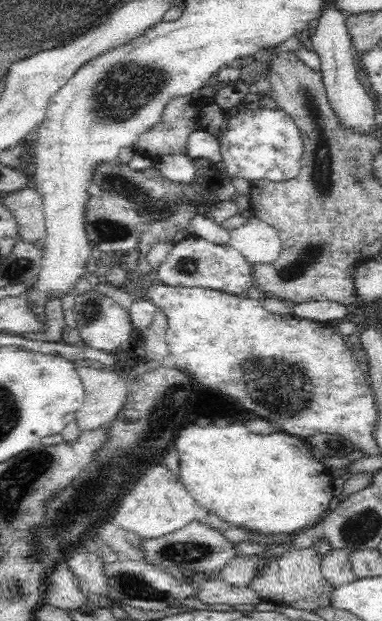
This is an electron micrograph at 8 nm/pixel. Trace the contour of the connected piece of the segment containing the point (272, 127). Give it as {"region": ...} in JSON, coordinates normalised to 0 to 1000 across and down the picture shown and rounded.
{"region":[[[681,172],[634,179],[636,185],[620,184],[586,200],[584,214],[568,222],[581,246],[589,282],[610,288],[647,288],[647,291],[699,290],[707,293],[743,293],[783,282],[791,267],[796,230],[780,201],[770,192],[736,174],[702,176]]]}

